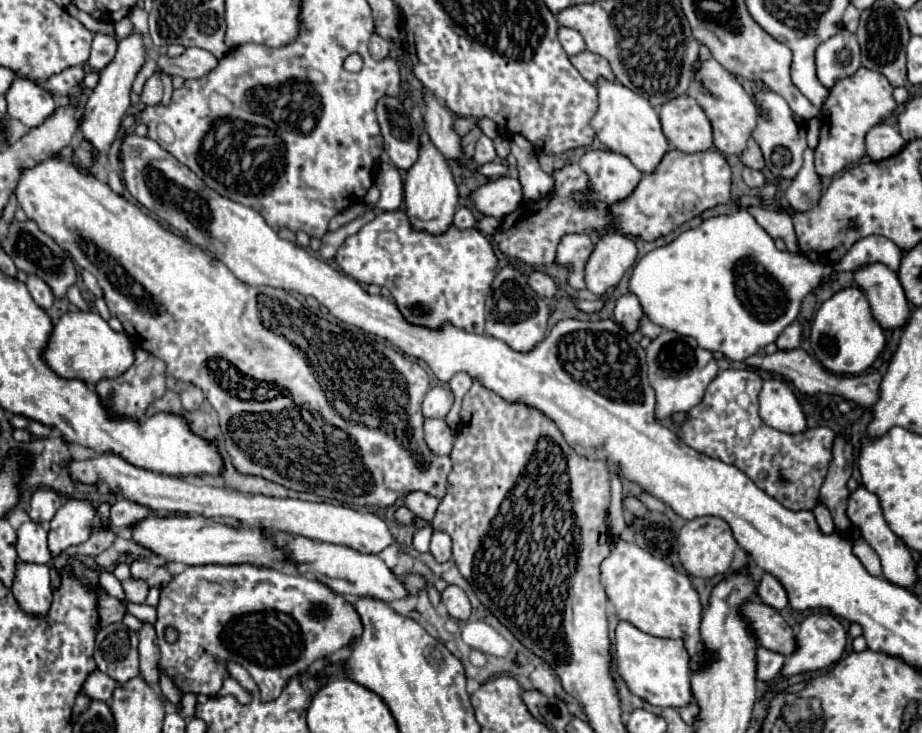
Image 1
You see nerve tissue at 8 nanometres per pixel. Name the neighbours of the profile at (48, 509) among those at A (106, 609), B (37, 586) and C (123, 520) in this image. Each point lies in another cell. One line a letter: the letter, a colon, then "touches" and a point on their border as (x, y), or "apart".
A: apart
B: apart
C: apart

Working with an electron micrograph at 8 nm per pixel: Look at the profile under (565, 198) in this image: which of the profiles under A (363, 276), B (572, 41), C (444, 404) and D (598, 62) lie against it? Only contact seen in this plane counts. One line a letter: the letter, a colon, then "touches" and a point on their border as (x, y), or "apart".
A: touches (492, 244)
B: apart
C: apart
D: apart

